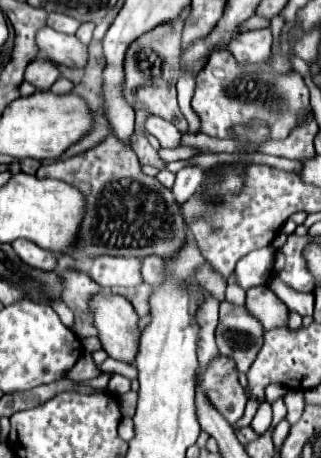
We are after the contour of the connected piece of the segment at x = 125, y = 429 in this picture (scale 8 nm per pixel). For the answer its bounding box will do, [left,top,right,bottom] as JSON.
[118,418,134,442]

